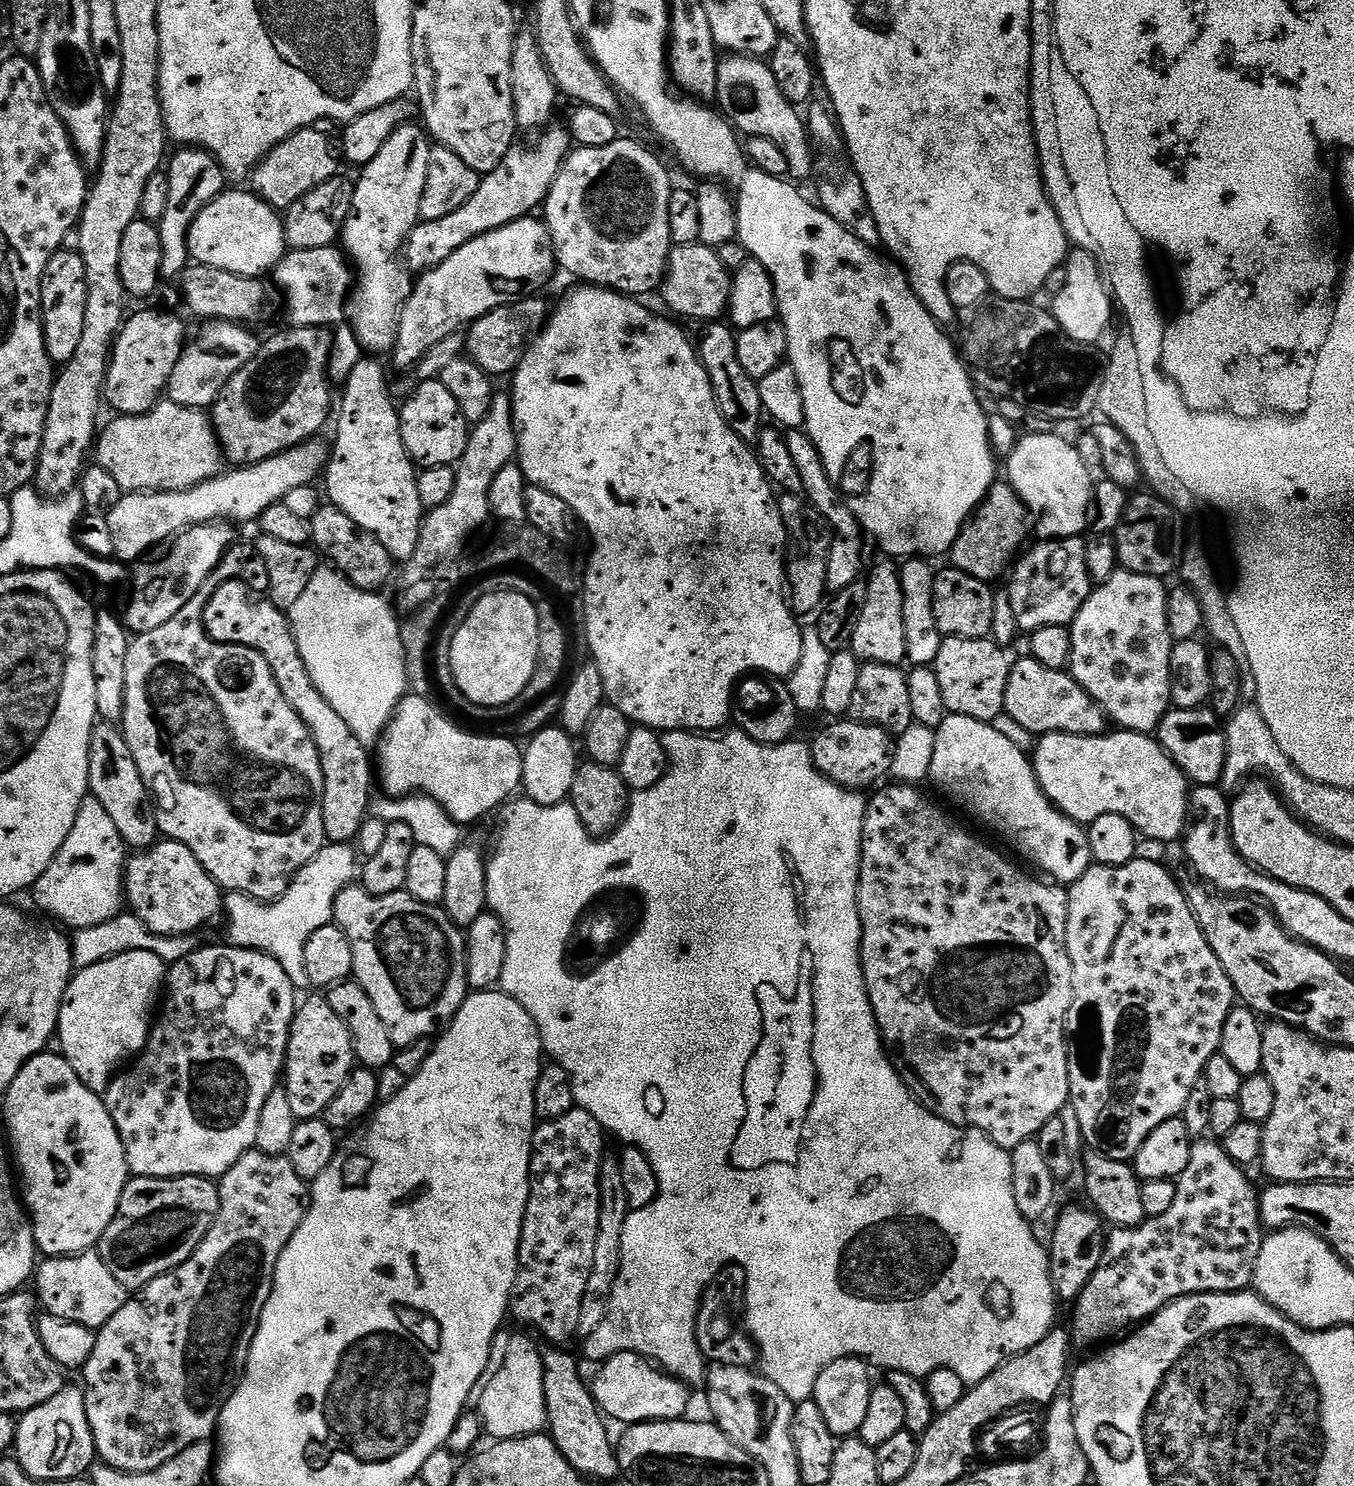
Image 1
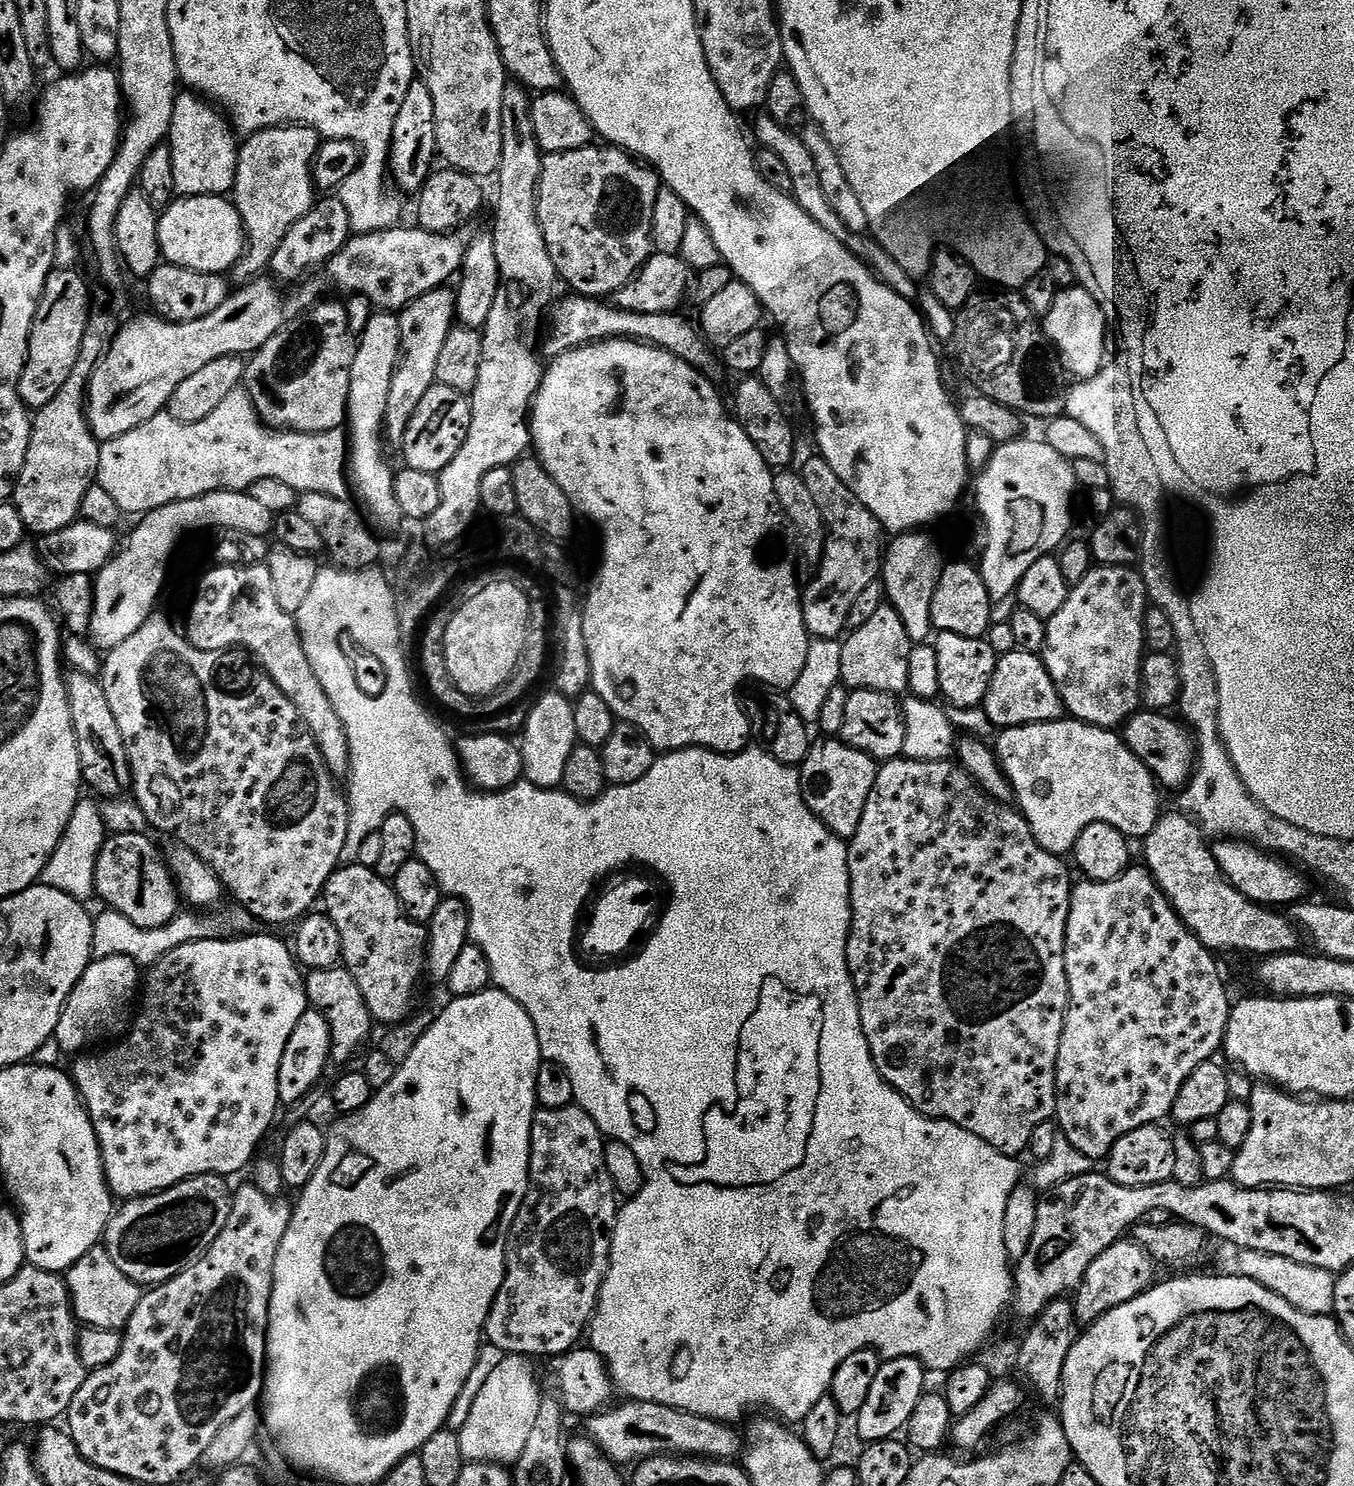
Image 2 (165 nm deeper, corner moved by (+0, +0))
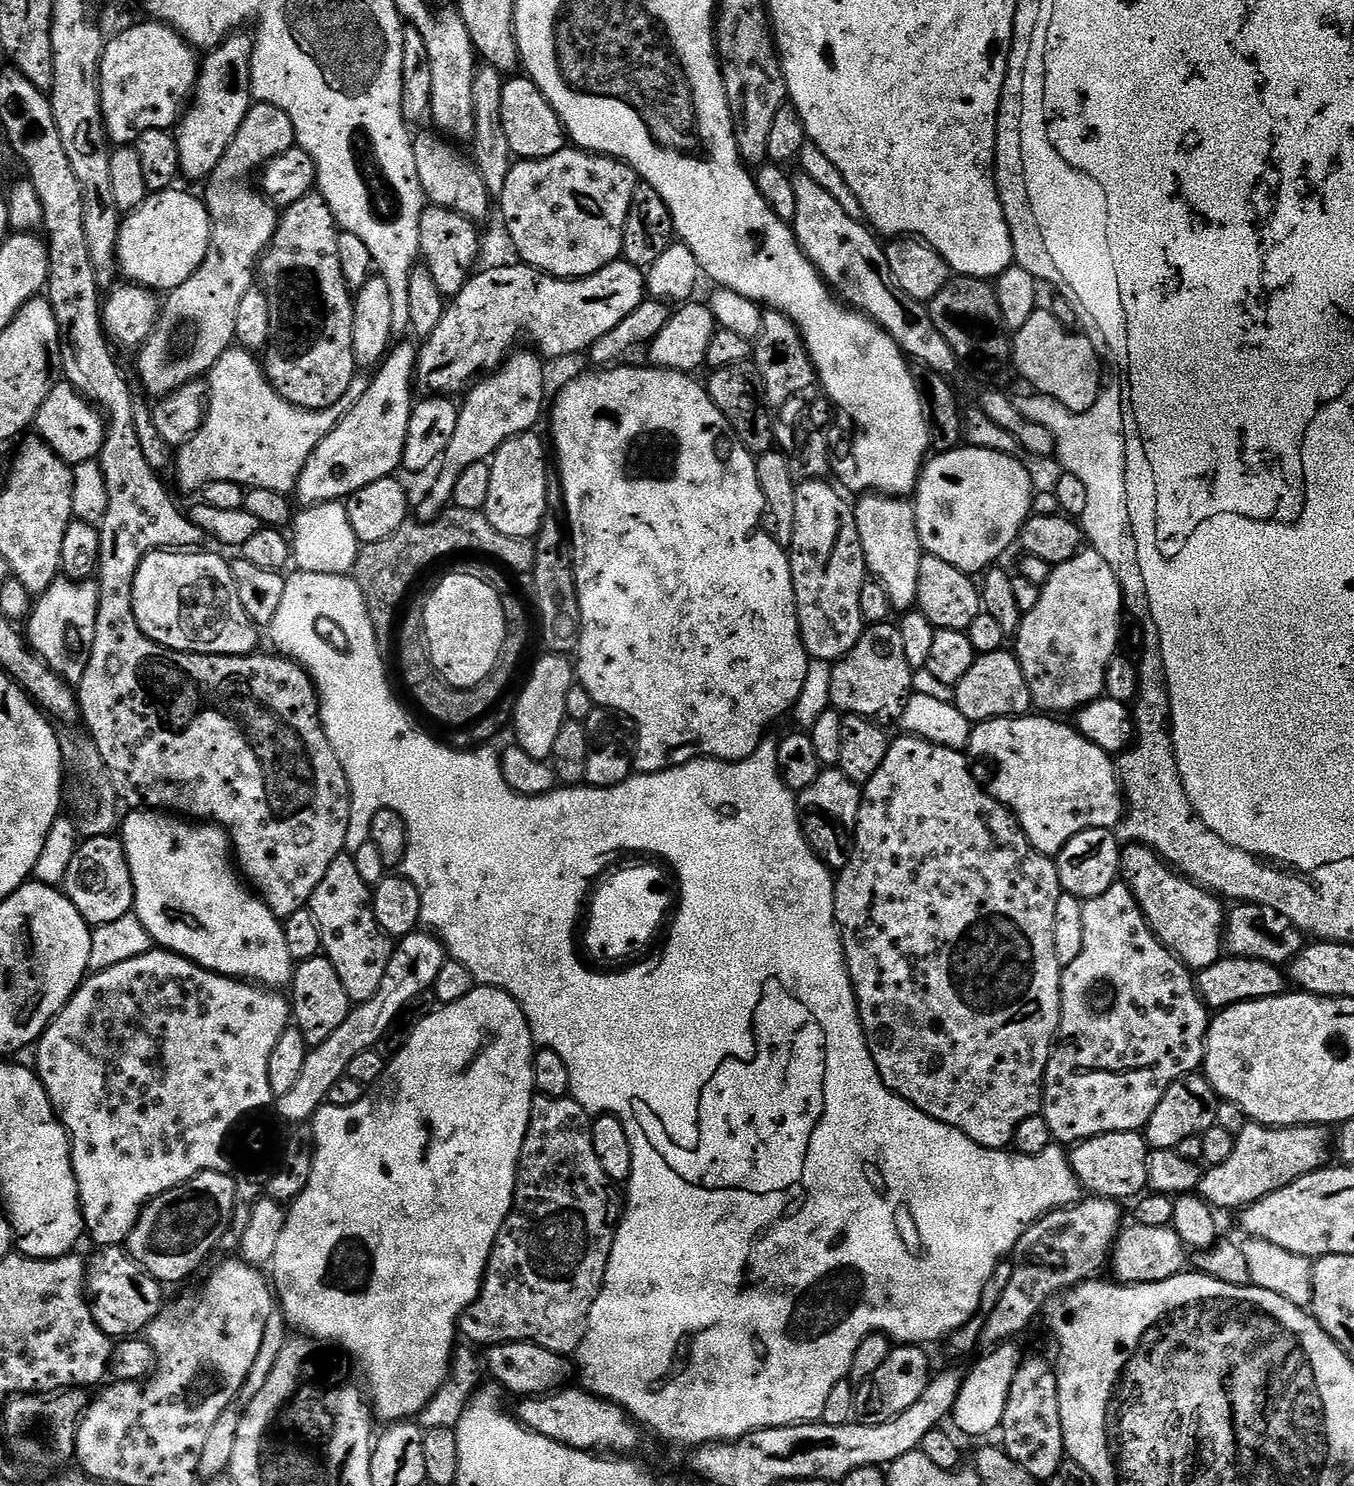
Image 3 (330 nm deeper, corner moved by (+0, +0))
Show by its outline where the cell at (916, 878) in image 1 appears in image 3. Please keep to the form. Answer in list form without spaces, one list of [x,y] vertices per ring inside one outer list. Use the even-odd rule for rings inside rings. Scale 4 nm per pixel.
[[[901,735],[901,740],[893,739],[888,746],[886,762],[878,766],[878,774],[870,778],[868,783],[863,785],[862,799],[860,801],[860,817],[856,823],[856,845],[852,848],[850,862],[839,873],[836,880],[836,922],[840,925],[840,937],[844,943],[844,960],[848,964],[848,973],[852,979],[852,988],[856,991],[856,1003],[860,1005],[860,1025],[864,1028],[864,1033],[870,1046],[870,1054],[874,1058],[874,1066],[878,1066],[878,1074],[882,1082],[890,1091],[902,1097],[906,1102],[910,1102],[918,1110],[922,1110],[930,1118],[942,1122],[946,1126],[954,1126],[966,1134],[974,1142],[978,1142],[983,1148],[1007,1149],[1016,1139],[1018,1126],[1026,1122],[1026,1118],[1041,1115],[1044,1106],[1044,1075],[1048,1069],[1048,1063],[1052,1057],[1052,1050],[1058,1040],[1060,1031],[1060,973],[1062,971],[1062,959],[1056,953],[1056,915],[1060,912],[1060,896],[1062,889],[1058,870],[1053,857],[1043,856],[1035,846],[1026,838],[1022,826],[1016,821],[1015,816],[1009,808],[1004,807],[995,795],[986,793],[980,789],[980,784],[976,781],[976,776],[972,773],[972,768],[968,765],[969,757],[959,748],[947,748],[938,746],[929,740],[923,740],[917,736]]]

